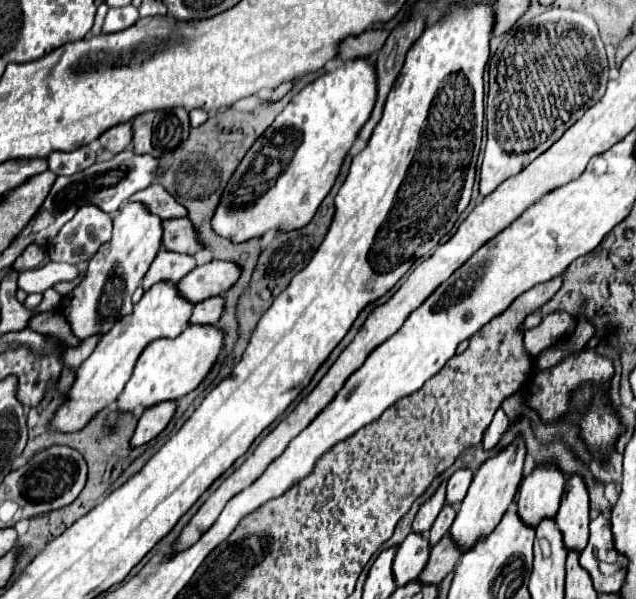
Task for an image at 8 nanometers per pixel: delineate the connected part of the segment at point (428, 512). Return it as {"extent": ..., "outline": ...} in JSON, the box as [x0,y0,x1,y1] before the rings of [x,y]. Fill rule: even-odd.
{"extent":[413,481,447,533],"outline":[[[443,481],[443,483],[439,485],[439,489],[433,493],[433,497],[427,499],[427,501],[419,507],[419,511],[417,511],[417,515],[415,515],[415,521],[413,521],[413,531],[425,533],[425,531],[431,529],[435,517],[439,515],[441,507],[443,507],[443,503],[445,503],[445,483],[447,483],[447,481]]]}

